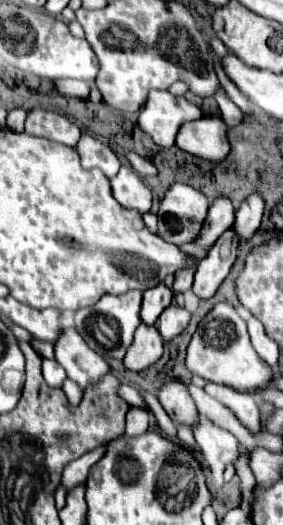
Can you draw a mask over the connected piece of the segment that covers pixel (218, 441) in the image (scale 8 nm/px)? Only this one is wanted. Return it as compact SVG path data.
M204 419L200 421L198 429L194 429L194 437L212 473L212 492L221 493L224 469L226 465L232 465L238 461L240 443L230 431L220 429L214 423Z

